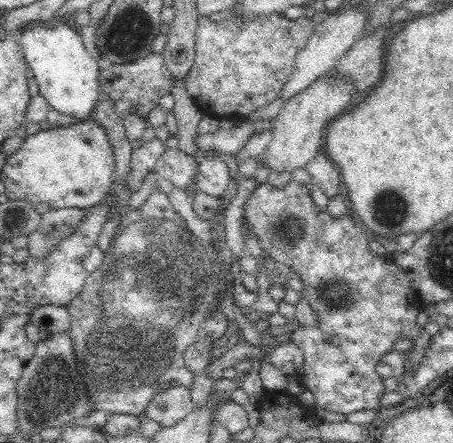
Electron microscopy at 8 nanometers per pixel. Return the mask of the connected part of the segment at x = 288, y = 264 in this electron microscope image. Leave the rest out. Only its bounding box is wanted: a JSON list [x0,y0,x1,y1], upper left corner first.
[243,179,431,415]

